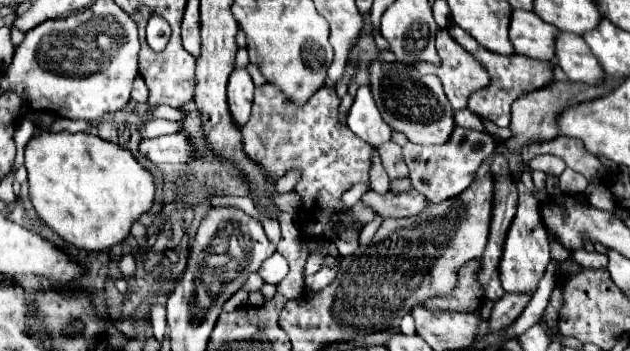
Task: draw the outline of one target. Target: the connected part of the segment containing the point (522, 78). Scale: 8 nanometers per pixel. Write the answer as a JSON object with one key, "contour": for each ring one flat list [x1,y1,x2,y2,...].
{"contour":[[450,24,450,34,454,36,454,40,458,40,460,46,464,46,474,58,478,58,486,70,490,72,492,80,490,80,490,86,474,92,468,100,468,108,474,112,474,114,480,114,484,116,486,120,494,122,496,126,510,126,510,106,516,98,520,98,522,94,528,94,532,90,540,90,540,88,546,88,554,82,554,72,552,72,552,64,550,62,540,62,540,60,532,60,532,58,526,58,526,56,520,56,520,54,512,54,512,56,502,56,502,54,496,54,496,52,490,52,486,50,484,46,478,46,478,42,474,42,474,38,470,38,470,34,466,34,462,28]]}

